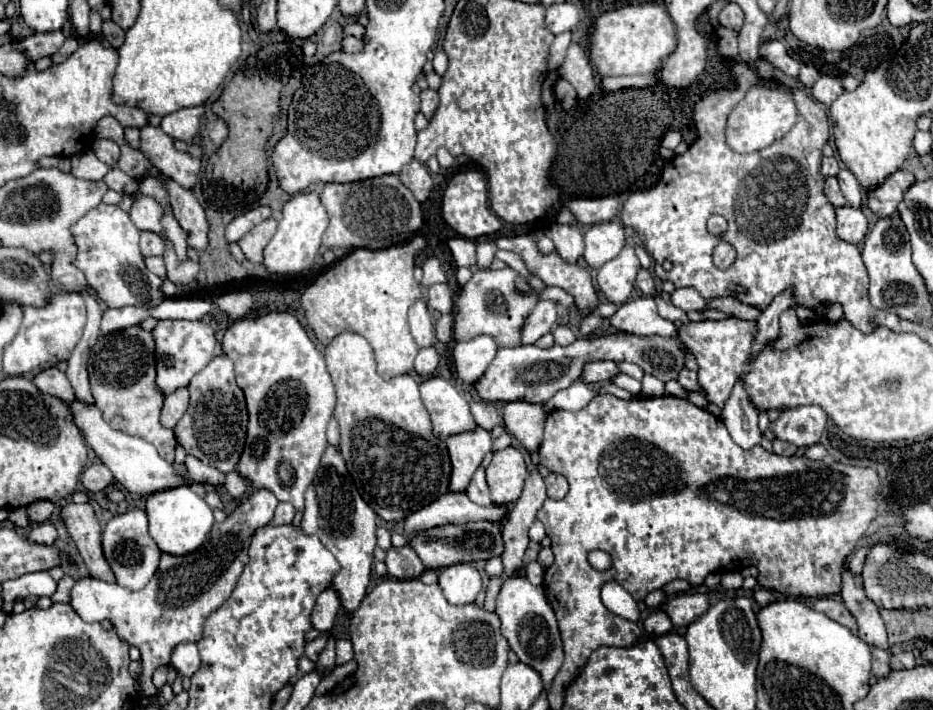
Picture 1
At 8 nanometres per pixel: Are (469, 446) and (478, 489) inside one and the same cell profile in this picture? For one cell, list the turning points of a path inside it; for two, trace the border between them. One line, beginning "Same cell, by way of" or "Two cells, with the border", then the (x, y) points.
Two cells, with the border (466, 492), (471, 477), (475, 474), (475, 471), (481, 466)

